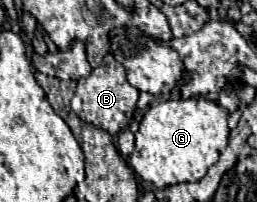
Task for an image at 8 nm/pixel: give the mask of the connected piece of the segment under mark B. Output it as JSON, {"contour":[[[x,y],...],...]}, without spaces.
{"contour":[[[107,54],[87,78],[77,80],[77,88],[71,100],[71,110],[85,122],[91,122],[97,128],[107,130],[111,136],[119,134],[121,130],[129,128],[135,112],[135,102],[137,102],[139,90],[129,86],[125,78],[125,68],[113,58],[113,54]]]}

